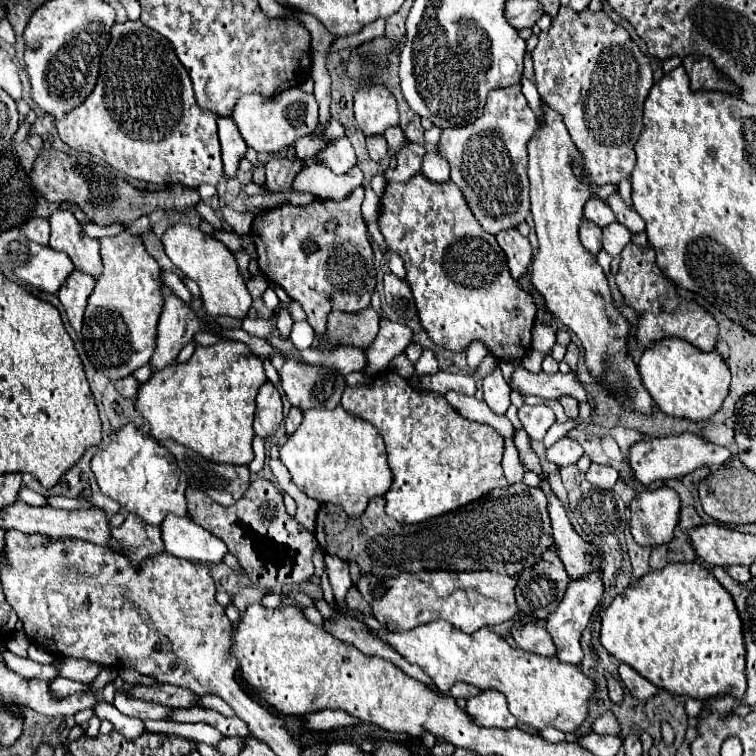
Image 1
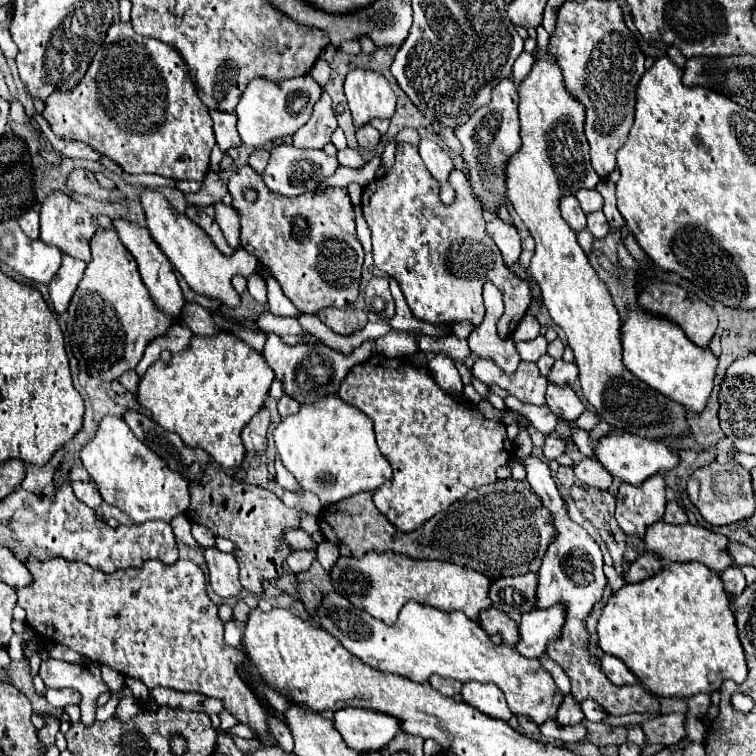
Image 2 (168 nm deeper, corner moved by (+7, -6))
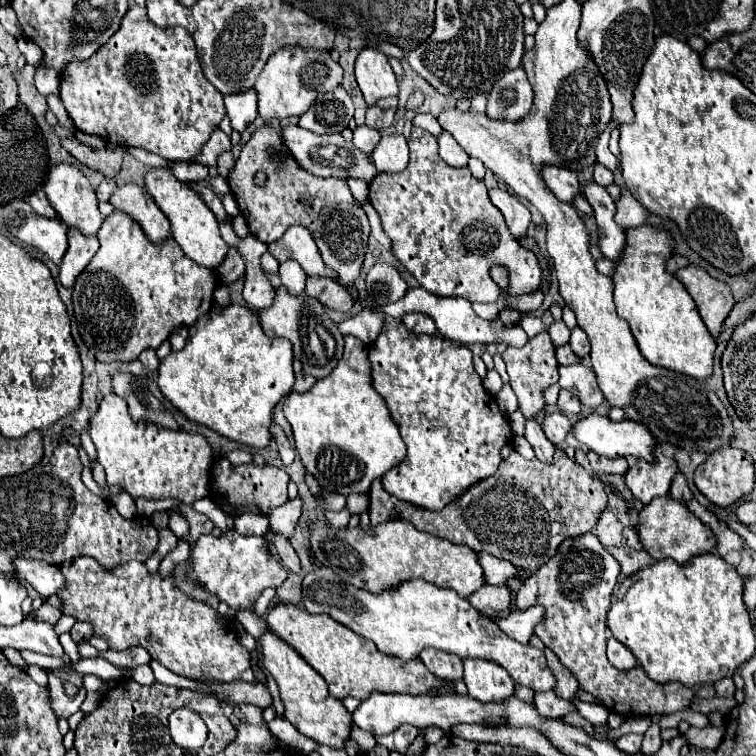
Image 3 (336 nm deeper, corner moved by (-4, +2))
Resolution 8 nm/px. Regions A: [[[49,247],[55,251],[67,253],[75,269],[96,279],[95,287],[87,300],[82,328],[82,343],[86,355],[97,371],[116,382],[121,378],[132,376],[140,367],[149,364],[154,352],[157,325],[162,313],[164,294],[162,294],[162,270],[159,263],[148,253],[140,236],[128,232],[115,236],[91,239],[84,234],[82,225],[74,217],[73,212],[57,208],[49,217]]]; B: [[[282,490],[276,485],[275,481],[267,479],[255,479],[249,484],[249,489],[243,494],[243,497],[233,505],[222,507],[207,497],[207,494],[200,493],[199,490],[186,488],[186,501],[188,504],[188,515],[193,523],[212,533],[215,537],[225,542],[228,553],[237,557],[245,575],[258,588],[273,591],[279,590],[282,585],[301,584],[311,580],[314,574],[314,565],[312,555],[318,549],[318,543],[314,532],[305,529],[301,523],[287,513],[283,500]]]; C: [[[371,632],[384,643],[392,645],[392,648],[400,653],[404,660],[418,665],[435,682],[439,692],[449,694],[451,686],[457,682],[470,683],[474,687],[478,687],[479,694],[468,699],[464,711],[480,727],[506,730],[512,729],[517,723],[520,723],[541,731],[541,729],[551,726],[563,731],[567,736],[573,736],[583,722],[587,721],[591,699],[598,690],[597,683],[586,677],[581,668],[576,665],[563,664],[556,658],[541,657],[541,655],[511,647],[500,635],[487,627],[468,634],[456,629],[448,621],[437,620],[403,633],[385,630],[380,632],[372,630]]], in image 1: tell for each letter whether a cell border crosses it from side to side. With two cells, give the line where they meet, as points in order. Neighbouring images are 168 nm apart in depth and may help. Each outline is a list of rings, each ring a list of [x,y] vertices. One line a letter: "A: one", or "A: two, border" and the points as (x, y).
A: two, border (100, 240), (99, 256), (103, 268), (97, 280)
B: one
C: two, border (480, 692), (487, 689), (500, 692), (505, 697), (508, 710), (519, 722)

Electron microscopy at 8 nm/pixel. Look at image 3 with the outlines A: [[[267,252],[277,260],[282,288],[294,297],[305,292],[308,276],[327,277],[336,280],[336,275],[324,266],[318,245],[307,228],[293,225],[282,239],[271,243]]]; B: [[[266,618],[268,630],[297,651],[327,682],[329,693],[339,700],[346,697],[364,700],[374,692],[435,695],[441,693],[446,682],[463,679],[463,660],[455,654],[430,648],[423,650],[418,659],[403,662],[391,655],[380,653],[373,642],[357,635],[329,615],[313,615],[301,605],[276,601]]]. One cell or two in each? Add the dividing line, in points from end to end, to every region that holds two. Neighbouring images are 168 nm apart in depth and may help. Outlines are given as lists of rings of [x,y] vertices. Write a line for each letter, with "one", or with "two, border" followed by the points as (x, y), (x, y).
A: two, border (280, 264), (283, 261), (292, 259), (307, 276)
B: two, border (418, 659), (433, 674), (446, 681)

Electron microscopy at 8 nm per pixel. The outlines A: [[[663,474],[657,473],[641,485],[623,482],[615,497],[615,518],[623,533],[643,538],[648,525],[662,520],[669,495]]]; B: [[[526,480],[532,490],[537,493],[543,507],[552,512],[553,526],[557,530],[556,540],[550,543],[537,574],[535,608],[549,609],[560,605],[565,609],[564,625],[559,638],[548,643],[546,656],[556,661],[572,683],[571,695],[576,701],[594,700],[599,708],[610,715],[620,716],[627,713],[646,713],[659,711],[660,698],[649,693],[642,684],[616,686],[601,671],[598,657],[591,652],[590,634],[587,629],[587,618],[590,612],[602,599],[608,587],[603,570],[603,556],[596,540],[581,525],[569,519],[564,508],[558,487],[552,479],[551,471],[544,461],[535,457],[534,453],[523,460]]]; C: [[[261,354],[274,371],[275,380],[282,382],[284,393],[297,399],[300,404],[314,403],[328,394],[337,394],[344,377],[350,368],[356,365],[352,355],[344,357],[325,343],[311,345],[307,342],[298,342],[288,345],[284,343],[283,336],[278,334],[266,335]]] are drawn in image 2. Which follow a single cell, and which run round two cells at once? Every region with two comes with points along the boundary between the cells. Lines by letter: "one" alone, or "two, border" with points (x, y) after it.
A: one
B: one
C: one

